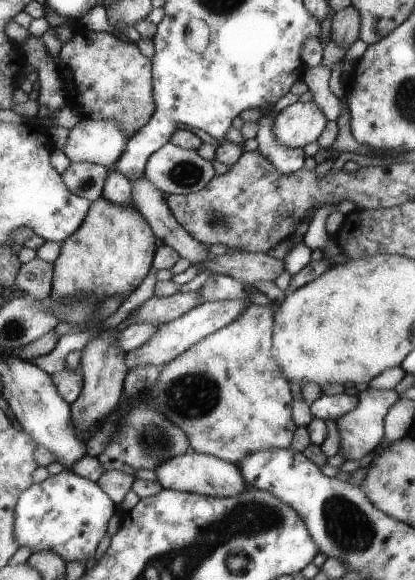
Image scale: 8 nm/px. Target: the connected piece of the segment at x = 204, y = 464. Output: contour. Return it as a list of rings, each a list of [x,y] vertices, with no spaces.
[[[190,449],[184,454],[164,460],[162,464],[154,466],[152,471],[154,471],[156,482],[160,484],[161,489],[197,493],[203,496],[235,496],[242,492],[246,485],[243,474],[240,474],[235,464],[225,462],[223,459],[208,454],[193,452]]]

